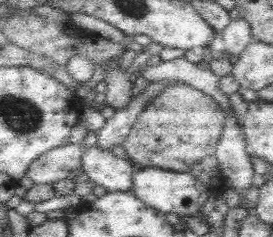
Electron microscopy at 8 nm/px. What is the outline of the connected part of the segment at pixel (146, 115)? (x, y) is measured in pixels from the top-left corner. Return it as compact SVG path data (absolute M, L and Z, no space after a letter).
M179 82L163 90L145 108L121 146L127 159L137 167L186 172L218 197L222 189L211 183L213 179L218 179L218 182L223 180L216 159L216 149L222 137L224 118L222 108L210 95Z

